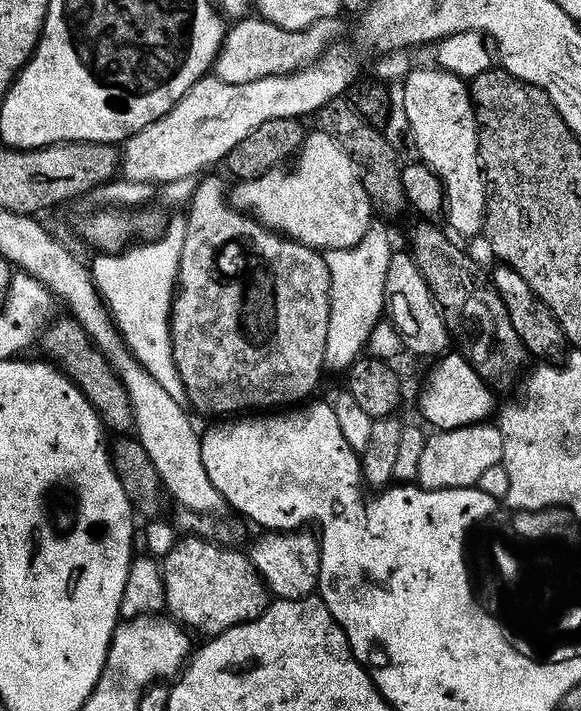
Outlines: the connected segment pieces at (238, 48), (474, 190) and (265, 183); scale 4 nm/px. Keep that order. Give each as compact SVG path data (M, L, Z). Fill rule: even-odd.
M261 16L250 17L237 19L233 23L235 25L225 31L220 53L214 61L214 74L224 82L241 84L254 82L258 78L277 76L283 72L295 72L305 64L312 63L325 49L333 45L330 43L346 32L344 18L340 16L320 18L302 31L286 30Z
M439 66L431 67L413 67L402 80L410 141L420 155L417 157L434 170L444 187L447 227L457 237L472 236L475 232L477 235L484 227L484 203L488 190L484 183L484 169L480 166L476 109L472 107L469 85L461 77Z
M309 131L305 135L304 145L296 153L291 165L293 168L289 172L284 172L283 167L272 168L253 180L241 180L235 185L237 188L231 189L230 199L237 208L250 210L251 215L267 228L287 236L289 240L296 240L307 248L327 250L353 247L373 227L374 205L368 198L356 161L330 133L315 131Z

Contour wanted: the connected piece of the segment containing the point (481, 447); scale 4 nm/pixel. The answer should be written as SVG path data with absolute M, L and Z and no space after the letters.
M492 422L433 431L416 460L416 476L422 488L470 488L479 485L483 472L502 461L502 434Z

